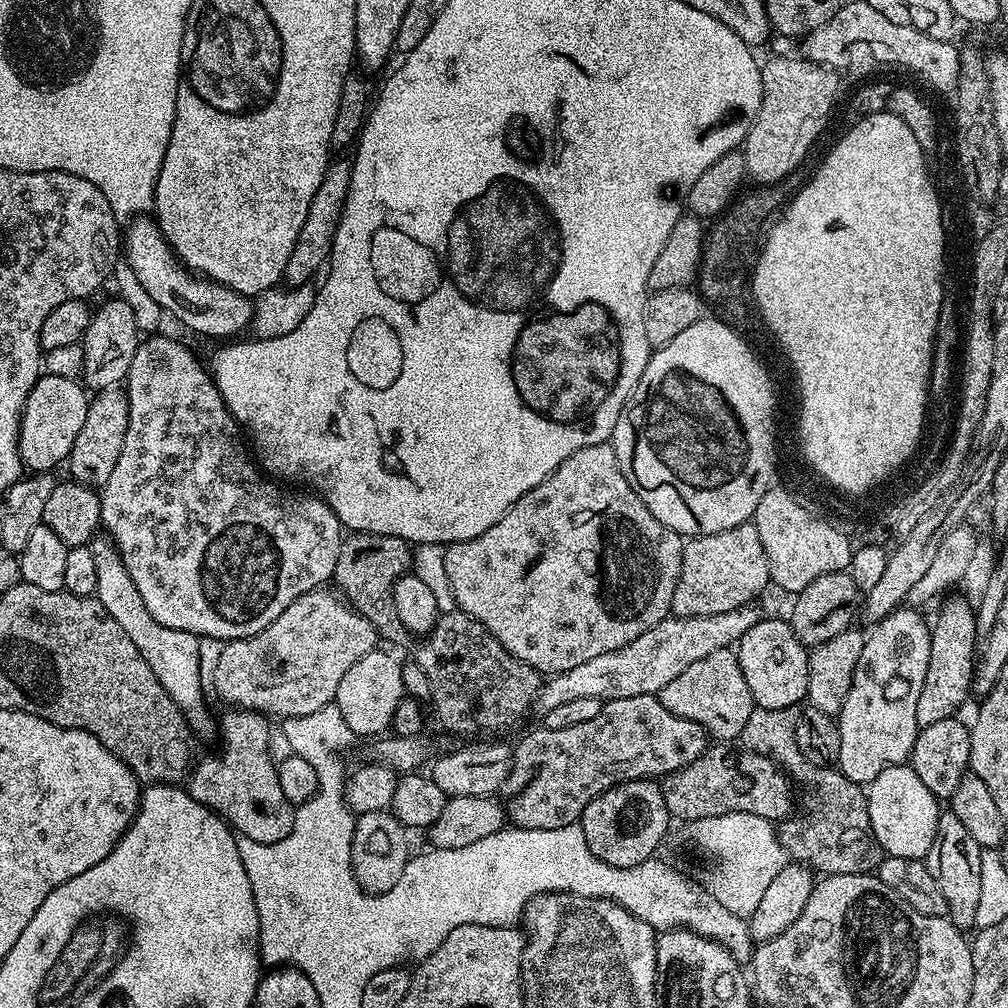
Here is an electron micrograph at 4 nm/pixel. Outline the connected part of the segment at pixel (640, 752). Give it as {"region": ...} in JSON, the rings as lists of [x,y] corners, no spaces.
{"region":[[[659,695],[618,698],[601,703],[598,718],[582,722],[579,726],[566,726],[562,730],[537,726],[520,745],[515,745],[514,760],[517,765],[525,764],[536,768],[532,781],[506,804],[506,816],[517,828],[541,828],[554,830],[579,821],[586,806],[598,794],[615,784],[627,780],[651,780],[664,778],[667,772],[679,773],[690,766],[709,747],[710,740],[698,722],[678,718],[662,706]]]}

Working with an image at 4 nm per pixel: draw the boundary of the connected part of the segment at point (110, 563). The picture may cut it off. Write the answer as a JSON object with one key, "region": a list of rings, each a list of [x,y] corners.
{"region":[[[96,538],[91,541],[90,547],[94,553],[94,562],[98,565],[98,586],[96,587],[95,597],[102,602],[102,606],[106,606],[106,610],[110,614],[110,618],[114,618],[118,622],[118,626],[122,626],[122,630],[126,630],[126,638],[130,638],[130,642],[134,642],[134,646],[138,646],[138,654],[142,654],[142,658],[150,666],[150,670],[154,670],[154,678],[158,678],[158,682],[162,682],[162,686],[166,690],[166,694],[170,694],[170,698],[174,698],[174,702],[188,719],[188,723],[195,735],[212,736],[217,735],[218,728],[212,725],[212,716],[208,713],[208,708],[204,705],[204,684],[206,688],[206,676],[200,673],[200,644],[201,637],[196,636],[193,632],[186,630],[174,630],[162,626],[162,622],[158,622],[150,614],[150,610],[146,610],[146,602],[142,602],[142,594],[138,594],[138,586],[134,586],[134,582],[130,582],[130,574],[126,574],[126,568],[121,562],[121,558],[117,555],[113,545],[107,539],[100,540]]]}

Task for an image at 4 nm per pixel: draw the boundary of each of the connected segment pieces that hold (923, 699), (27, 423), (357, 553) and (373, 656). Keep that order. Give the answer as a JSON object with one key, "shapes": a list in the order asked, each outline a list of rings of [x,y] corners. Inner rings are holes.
{"shapes":[[[[948,600],[940,608],[940,613],[936,616],[936,624],[931,625],[930,628],[932,634],[932,641],[930,642],[930,662],[926,666],[926,682],[922,682],[922,694],[918,694],[918,718],[916,719],[917,725],[923,726],[929,724],[930,722],[942,722],[943,720],[955,717],[956,712],[964,704],[964,699],[969,699],[971,690],[972,690],[972,670],[976,662],[978,655],[978,629],[976,627],[976,614],[973,608],[973,605],[968,605],[964,600]]],[[[41,375],[30,390],[28,401],[24,407],[24,415],[20,418],[20,460],[25,469],[32,474],[48,474],[65,463],[74,446],[74,438],[78,438],[78,430],[82,430],[82,422],[86,422],[86,410],[90,396],[83,383],[72,378]]],[[[352,532],[345,535],[336,563],[335,587],[339,595],[356,611],[376,627],[381,641],[402,646],[410,638],[402,620],[398,618],[394,587],[397,578],[405,575],[412,563],[412,548],[408,541],[397,536],[374,534],[373,532]]],[[[373,650],[370,654],[366,654],[366,658],[354,662],[354,666],[346,670],[346,678],[342,678],[338,686],[334,703],[357,737],[376,738],[387,733],[392,727],[392,719],[398,706],[406,696],[400,673],[401,661],[380,651]]]]}

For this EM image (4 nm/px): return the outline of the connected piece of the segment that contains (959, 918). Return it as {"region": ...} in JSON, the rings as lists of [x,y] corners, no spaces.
{"region":[[[950,810],[940,813],[936,841],[932,843],[932,851],[928,853],[926,863],[938,882],[938,890],[942,890],[942,898],[946,898],[947,919],[961,930],[975,929],[979,891],[982,887],[982,849]]]}

